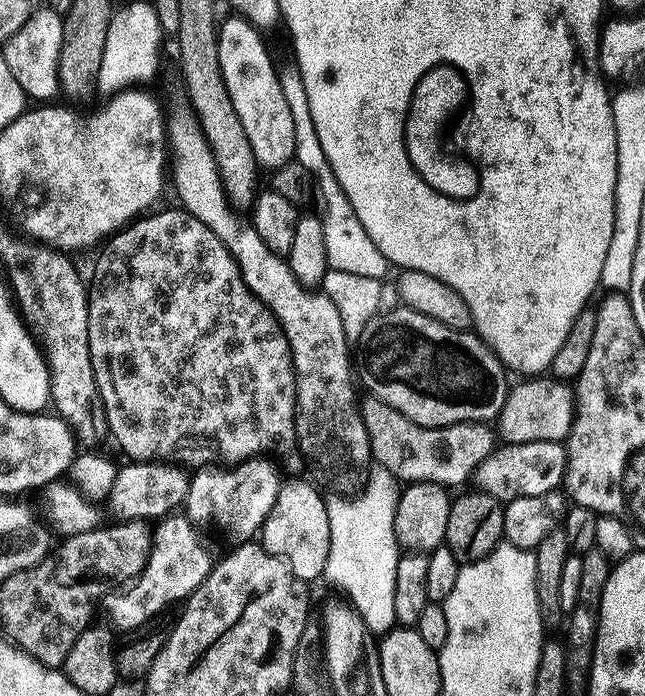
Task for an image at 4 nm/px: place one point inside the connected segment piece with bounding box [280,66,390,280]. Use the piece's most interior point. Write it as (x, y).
(349, 249)

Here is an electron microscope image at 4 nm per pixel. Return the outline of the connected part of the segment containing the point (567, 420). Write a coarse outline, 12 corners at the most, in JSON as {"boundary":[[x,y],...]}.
{"boundary":[[524,378],[498,417],[509,444],[567,441],[573,389]]}

